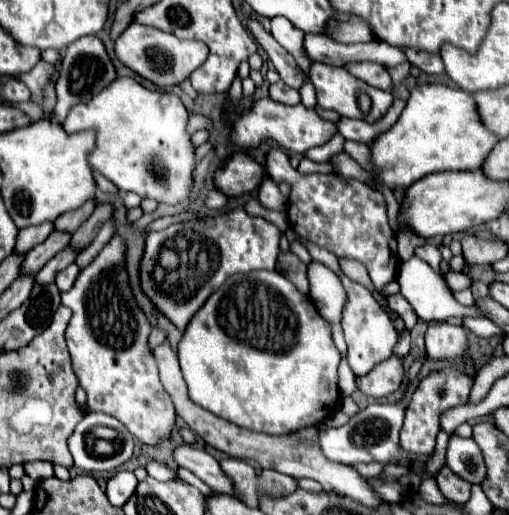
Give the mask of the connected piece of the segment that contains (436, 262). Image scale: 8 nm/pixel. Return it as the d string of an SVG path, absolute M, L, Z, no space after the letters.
M423 245L421 249L417 249L417 253L415 253L419 259L423 259L423 261L427 261L431 267L433 267L433 271L435 273L439 273L443 279L445 279L445 275L443 275L443 271L441 271L441 253L439 253L439 249L435 247L435 245Z

